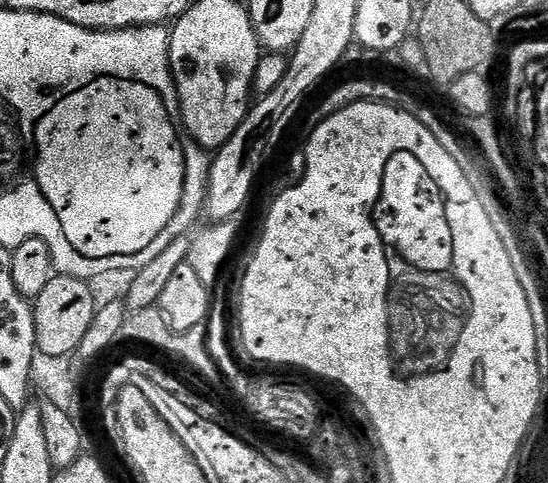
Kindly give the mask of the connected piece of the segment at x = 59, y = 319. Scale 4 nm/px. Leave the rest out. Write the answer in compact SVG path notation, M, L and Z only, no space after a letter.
M59 274L52 276L41 294L34 298L35 327L37 328L36 351L53 357L68 357L78 351L97 311L95 294L87 286L90 285L82 278Z

